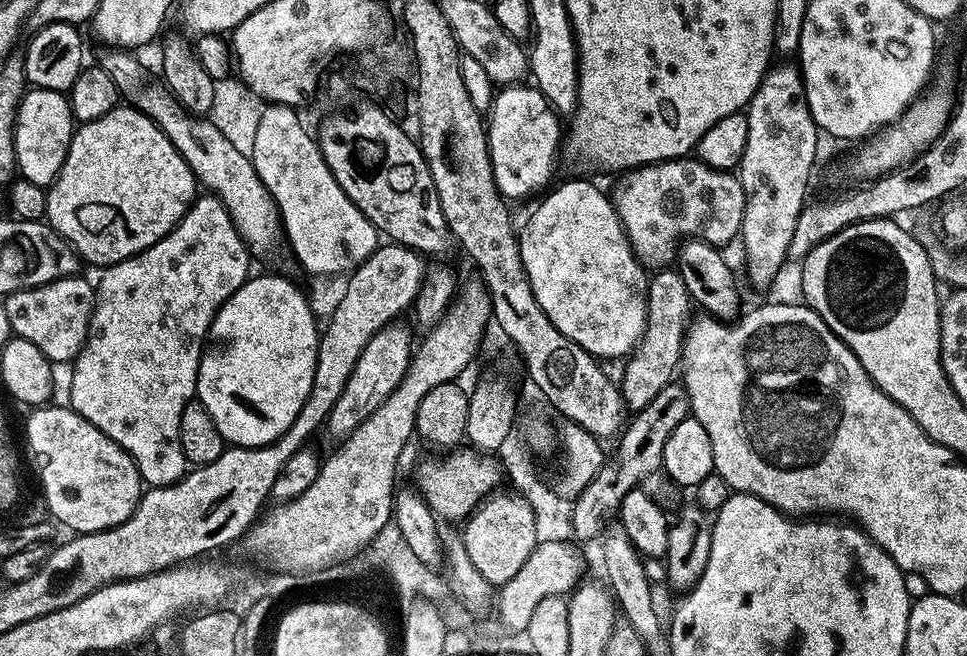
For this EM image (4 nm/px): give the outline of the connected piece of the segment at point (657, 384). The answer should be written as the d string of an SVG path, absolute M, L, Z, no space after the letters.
M657 271L648 286L648 325L644 337L623 365L622 391L624 406L629 413L645 412L650 402L654 402L654 398L658 398L673 383L675 376L672 375L675 372L677 375L684 358L684 337L688 334L693 316L692 296L686 290L686 282L682 282L679 271Z

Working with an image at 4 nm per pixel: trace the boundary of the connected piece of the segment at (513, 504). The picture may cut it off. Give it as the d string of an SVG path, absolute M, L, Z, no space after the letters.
M497 490L479 505L462 528L464 545L479 574L493 586L510 583L539 544L538 526L530 502L515 491Z

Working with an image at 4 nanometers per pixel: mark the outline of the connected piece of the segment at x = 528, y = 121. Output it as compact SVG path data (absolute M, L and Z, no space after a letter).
M528 86L503 87L488 113L488 147L495 184L501 196L509 201L526 198L551 180L562 138L561 117L548 99L538 88L524 87Z

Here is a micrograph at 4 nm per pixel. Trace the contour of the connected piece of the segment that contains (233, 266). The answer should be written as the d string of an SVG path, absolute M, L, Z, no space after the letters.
M204 194L197 199L191 209L183 217L183 220L176 229L165 238L160 240L152 248L141 252L139 256L131 256L129 260L124 260L121 264L113 264L107 269L108 272L100 280L100 288L95 289L96 306L92 313L92 325L88 328L88 338L79 349L80 357L76 360L76 369L72 372L72 401L70 407L85 420L90 422L102 434L119 446L121 450L128 453L128 456L136 463L136 468L140 471L140 479L145 485L152 488L168 488L172 484L178 484L184 479L189 471L190 465L188 455L182 450L180 441L180 427L182 426L182 414L186 406L197 399L200 386L200 361L206 355L204 349L204 339L209 339L212 331L212 323L216 320L216 313L223 308L224 304L243 284L247 284L250 279L248 271L252 268L254 257L248 251L247 244L238 234L226 206L221 202L219 196Z

